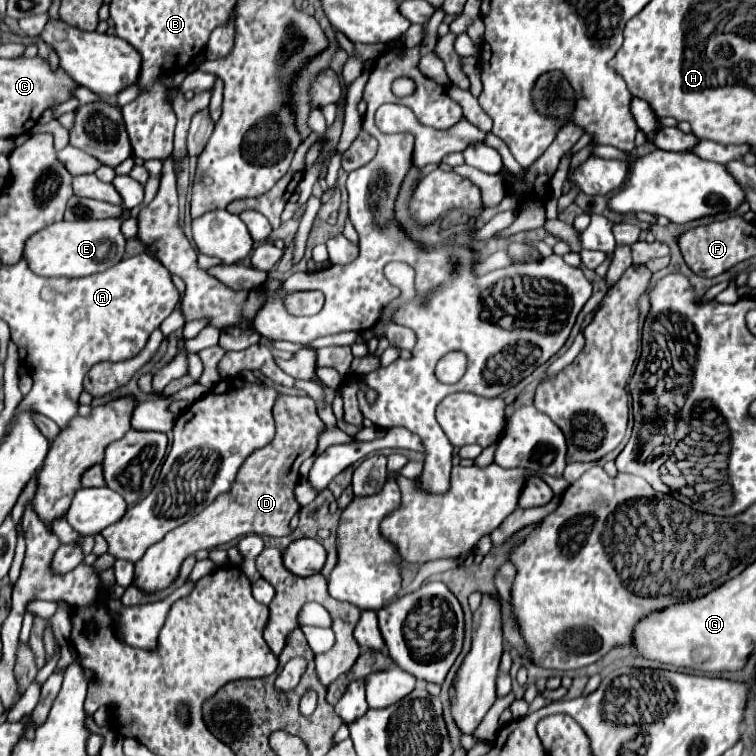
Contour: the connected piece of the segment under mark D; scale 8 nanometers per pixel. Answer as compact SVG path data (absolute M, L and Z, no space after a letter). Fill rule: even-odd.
M280 395L274 405L276 437L270 445L256 451L242 465L230 491L218 495L200 515L192 517L184 525L172 529L162 541L152 545L148 553L134 565L134 585L152 593L168 587L188 555L200 549L212 549L222 543L244 535L268 535L284 537L290 535L290 519L300 509L294 489L300 479L300 463L314 455L318 447L318 437L324 431L324 423L316 413L316 405L310 397L288 397Z

